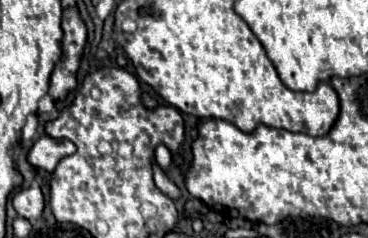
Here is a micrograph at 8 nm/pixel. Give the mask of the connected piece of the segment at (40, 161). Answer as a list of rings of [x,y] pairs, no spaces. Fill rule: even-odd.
[[[42,136],[38,142],[34,142],[34,146],[28,152],[28,162],[36,168],[44,168],[48,172],[52,172],[56,168],[56,164],[74,154],[76,146],[70,140],[58,140],[52,136]]]

